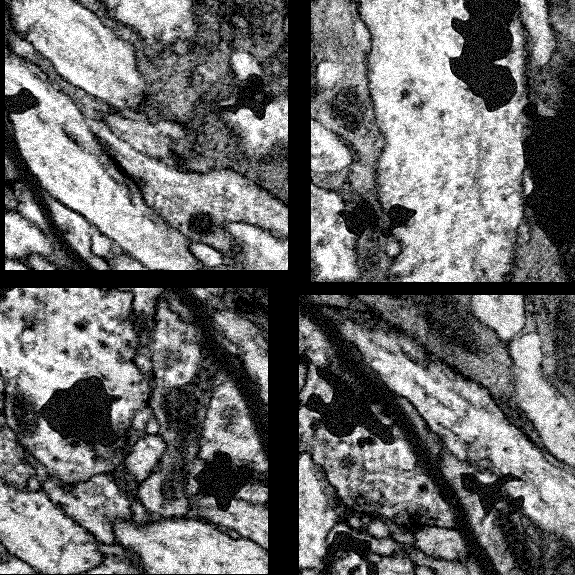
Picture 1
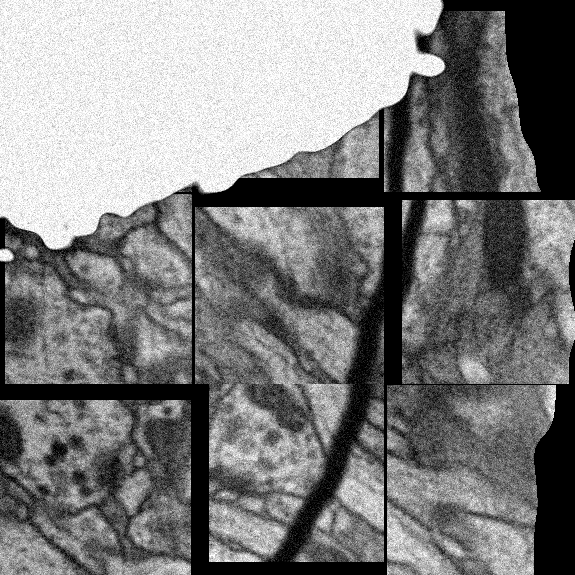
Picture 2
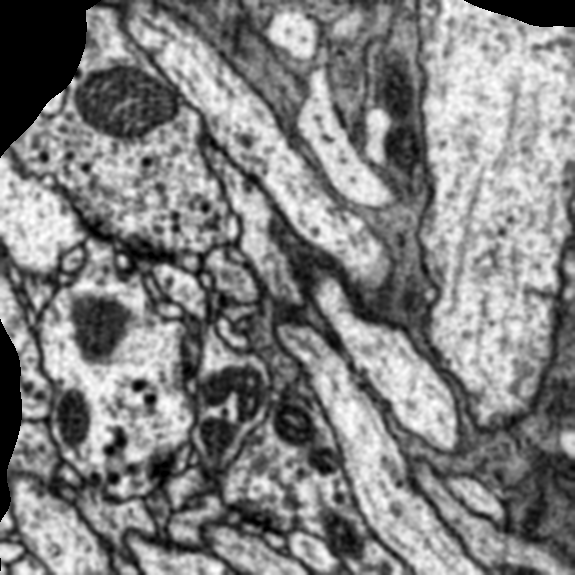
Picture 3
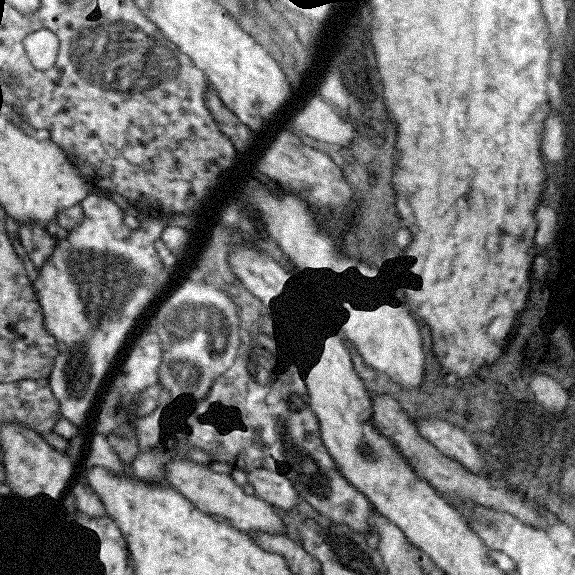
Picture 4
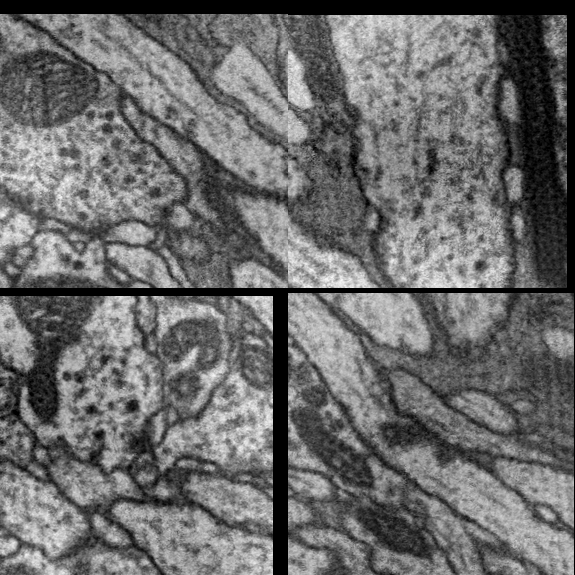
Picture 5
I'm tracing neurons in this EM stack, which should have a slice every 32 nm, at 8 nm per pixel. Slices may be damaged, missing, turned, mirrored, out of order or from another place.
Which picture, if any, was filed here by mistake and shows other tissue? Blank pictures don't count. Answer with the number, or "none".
none

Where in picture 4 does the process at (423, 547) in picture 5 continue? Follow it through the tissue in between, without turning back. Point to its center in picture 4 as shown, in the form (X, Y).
(349, 568)

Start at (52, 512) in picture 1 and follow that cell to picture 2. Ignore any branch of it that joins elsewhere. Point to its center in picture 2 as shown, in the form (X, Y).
(17, 553)

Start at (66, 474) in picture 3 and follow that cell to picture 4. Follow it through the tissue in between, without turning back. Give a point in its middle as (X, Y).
(63, 426)

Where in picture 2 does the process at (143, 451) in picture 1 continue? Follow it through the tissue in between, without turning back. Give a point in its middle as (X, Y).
(130, 492)

